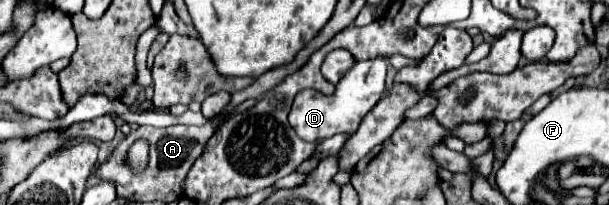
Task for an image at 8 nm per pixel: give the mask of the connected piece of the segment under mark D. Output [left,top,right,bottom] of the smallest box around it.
[289,58,387,142]

